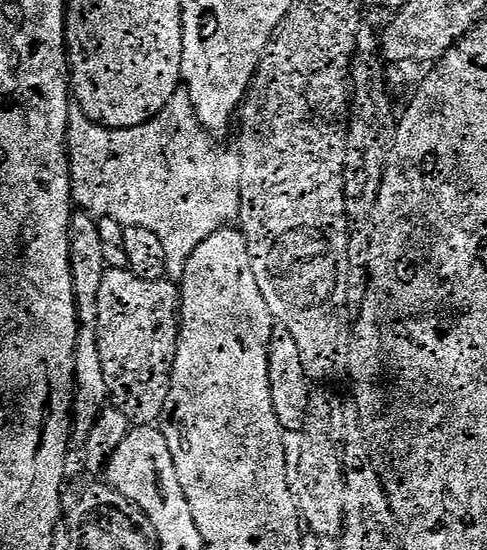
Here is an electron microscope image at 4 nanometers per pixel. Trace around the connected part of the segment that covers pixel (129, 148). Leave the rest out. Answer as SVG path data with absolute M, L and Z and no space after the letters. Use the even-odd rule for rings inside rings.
M180 89L144 125L128 129L102 127L87 117L80 109L71 110L70 132L66 134L70 156L70 181L72 199L83 212L98 221L111 219L122 223L123 228L143 227L152 229L164 245L166 273L171 280L181 280L188 257L209 235L214 234L216 224L210 220L210 202L214 199L214 178L218 175L218 159L214 156L215 140L200 125L192 97L185 89Z

